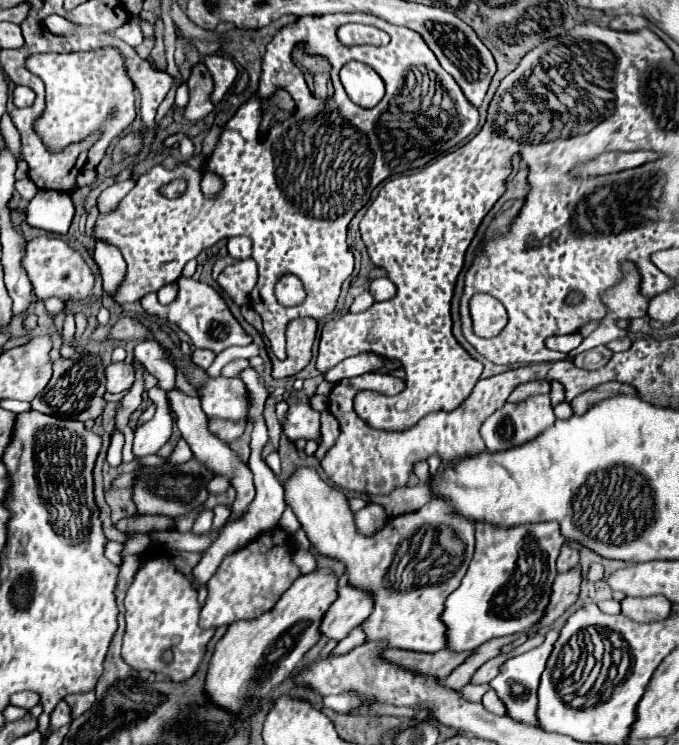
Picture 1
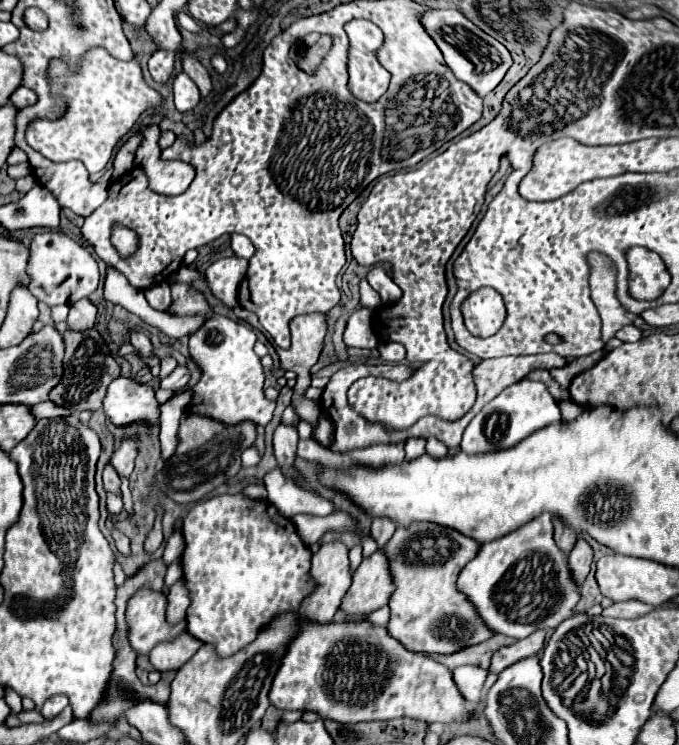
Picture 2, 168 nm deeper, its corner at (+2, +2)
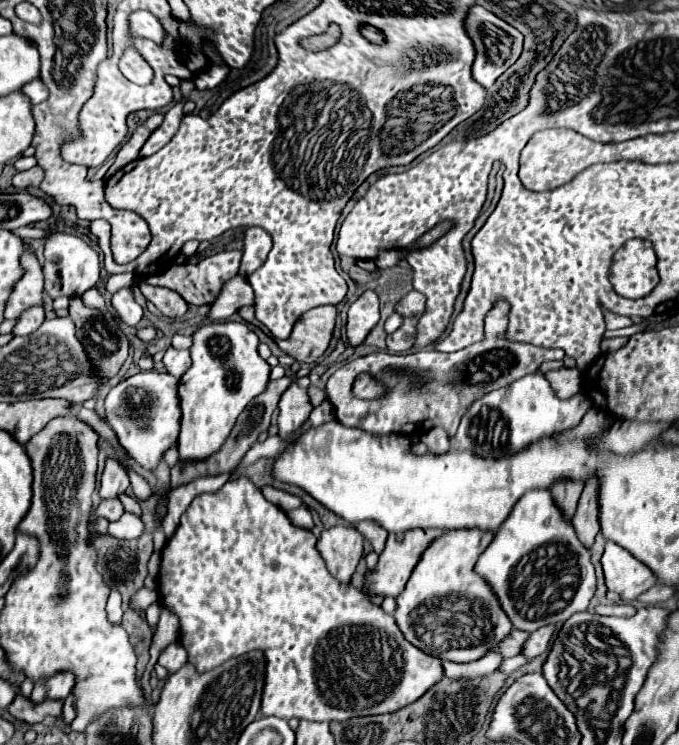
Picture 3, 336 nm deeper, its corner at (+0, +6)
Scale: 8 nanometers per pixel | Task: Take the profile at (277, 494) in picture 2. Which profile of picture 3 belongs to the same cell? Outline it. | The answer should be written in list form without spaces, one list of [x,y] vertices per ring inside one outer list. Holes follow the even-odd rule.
[[[263,487],[263,497],[267,501],[271,501],[273,505],[277,505],[279,509],[283,509],[285,513],[291,511],[291,509],[295,509],[295,507],[299,507],[299,505],[303,505],[299,497],[289,495],[285,491],[279,491],[279,489],[273,489],[273,487]]]

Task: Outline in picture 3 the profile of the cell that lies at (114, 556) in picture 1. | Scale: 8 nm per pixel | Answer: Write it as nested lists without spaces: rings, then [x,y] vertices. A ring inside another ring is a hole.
[[[111,591],[109,595],[109,603],[107,603],[107,615],[109,615],[109,621],[113,621],[115,625],[121,623],[121,595],[117,591]]]

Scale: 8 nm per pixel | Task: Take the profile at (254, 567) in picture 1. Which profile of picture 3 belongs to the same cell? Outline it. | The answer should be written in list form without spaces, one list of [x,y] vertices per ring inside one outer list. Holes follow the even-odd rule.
[[[231,477],[219,491],[215,491],[215,493],[203,493],[203,495],[199,495],[199,497],[195,497],[193,499],[193,503],[189,505],[189,509],[185,511],[185,515],[181,517],[181,523],[179,523],[179,527],[177,527],[177,531],[173,533],[173,537],[165,543],[165,547],[163,547],[163,551],[161,551],[161,565],[159,565],[159,577],[157,577],[157,593],[159,593],[159,603],[163,605],[163,607],[167,607],[173,615],[177,615],[179,617],[179,641],[181,641],[181,645],[187,649],[187,655],[189,655],[189,663],[191,665],[195,665],[195,669],[199,671],[199,673],[205,673],[205,671],[211,671],[213,667],[215,667],[215,663],[225,663],[227,659],[231,659],[231,657],[237,657],[237,655],[243,655],[243,653],[249,653],[249,651],[253,651],[253,649],[259,649],[259,651],[263,651],[263,655],[265,655],[265,661],[267,661],[267,665],[265,665],[265,687],[263,687],[263,699],[261,699],[261,713],[263,715],[275,715],[275,717],[281,717],[281,719],[293,719],[293,717],[297,717],[297,719],[307,719],[307,721],[347,721],[347,719],[351,719],[351,717],[363,717],[363,715],[379,715],[379,713],[393,713],[393,711],[397,711],[397,709],[401,709],[401,707],[405,707],[405,705],[409,705],[409,703],[413,703],[413,701],[417,701],[417,697],[421,697],[429,687],[433,687],[441,677],[443,677],[443,667],[441,667],[441,661],[437,659],[437,657],[431,657],[431,655],[427,655],[427,653],[423,653],[421,649],[417,649],[415,645],[411,645],[405,637],[403,637],[403,633],[399,631],[399,627],[397,627],[397,623],[395,623],[395,619],[393,619],[393,615],[387,615],[377,603],[373,603],[371,599],[369,599],[369,595],[365,593],[365,591],[361,591],[361,589],[355,589],[351,583],[339,583],[329,571],[327,571],[327,565],[325,565],[325,561],[323,561],[323,557],[319,555],[319,551],[317,551],[317,547],[315,547],[315,543],[317,543],[317,537],[309,531],[309,529],[301,529],[301,527],[295,527],[291,521],[289,521],[289,517],[285,515],[285,511],[281,511],[281,509],[277,509],[277,505],[273,505],[273,503],[269,503],[269,501],[265,501],[265,497],[261,495],[261,491],[247,479],[247,477]]]

